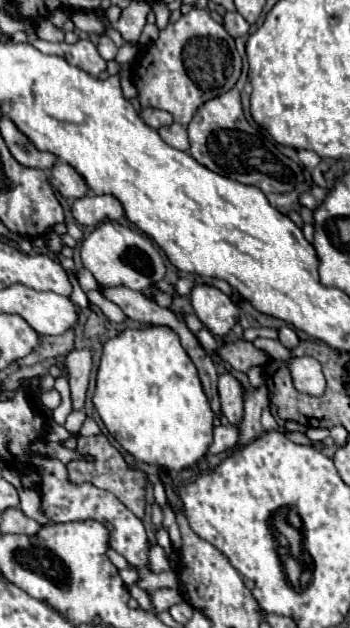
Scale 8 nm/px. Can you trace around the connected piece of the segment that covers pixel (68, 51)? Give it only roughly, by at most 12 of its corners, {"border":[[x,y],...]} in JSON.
{"border":[[30,35],[30,43],[44,53],[68,59],[90,75],[106,69],[90,39],[74,44],[50,43]]}

